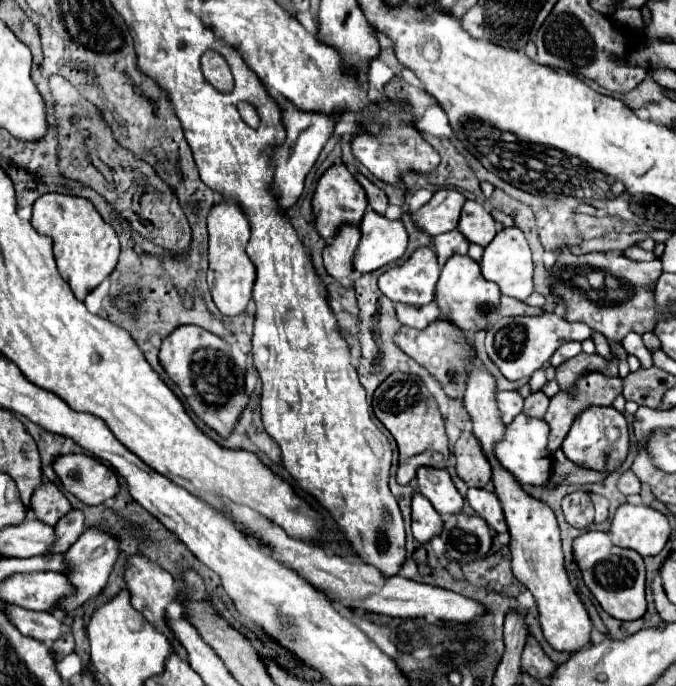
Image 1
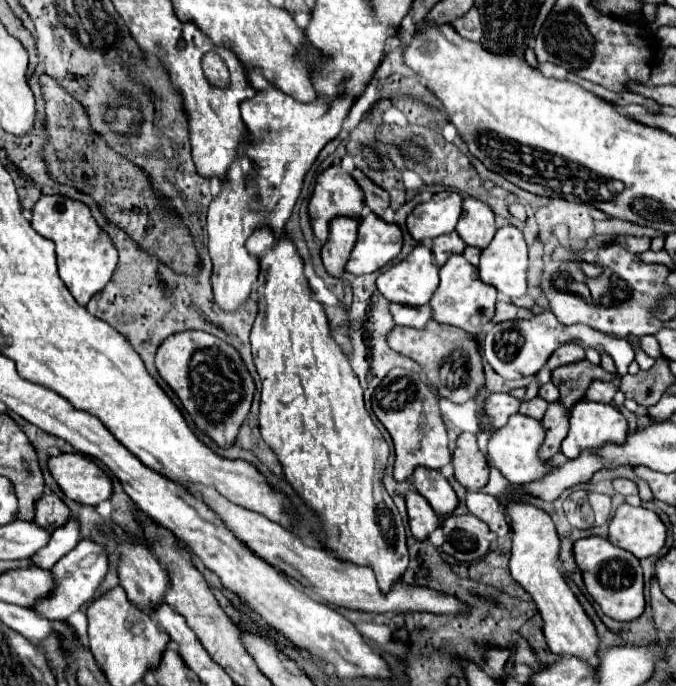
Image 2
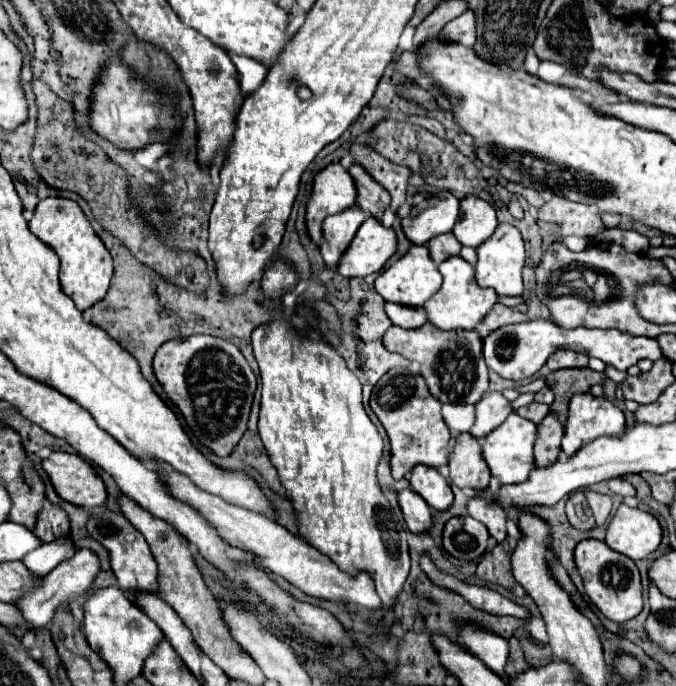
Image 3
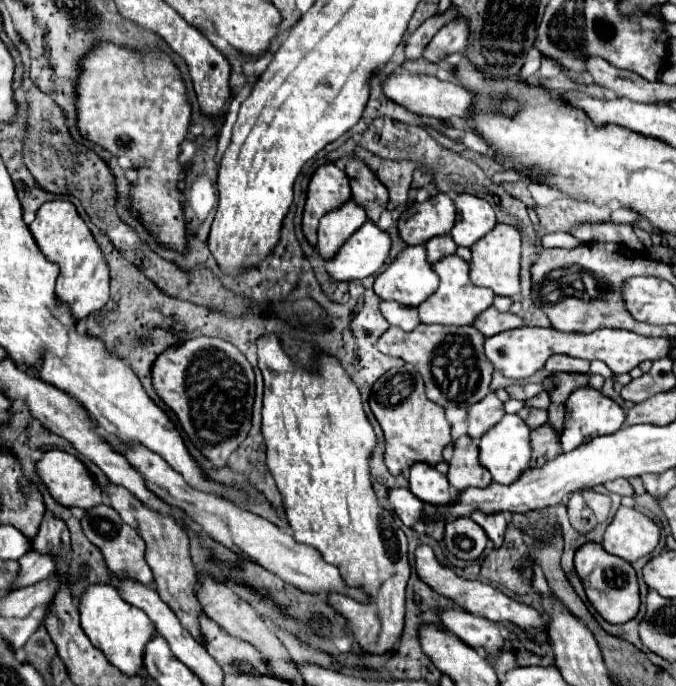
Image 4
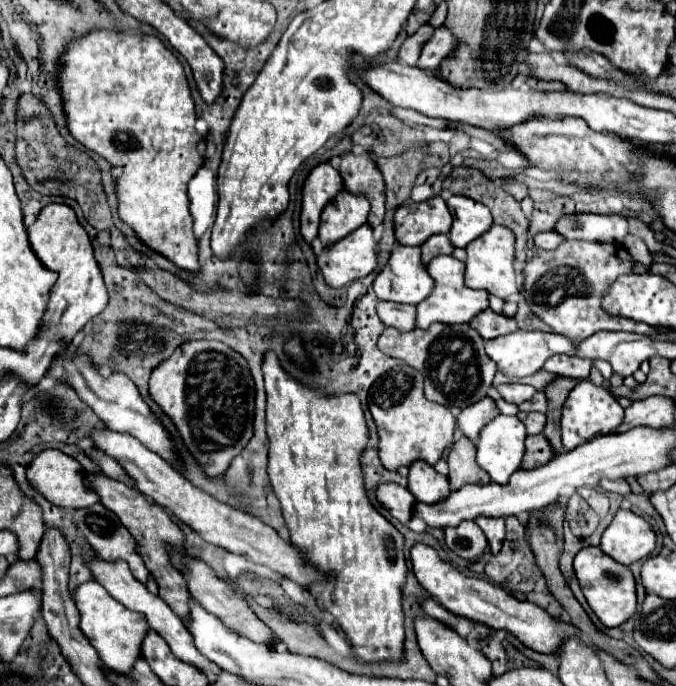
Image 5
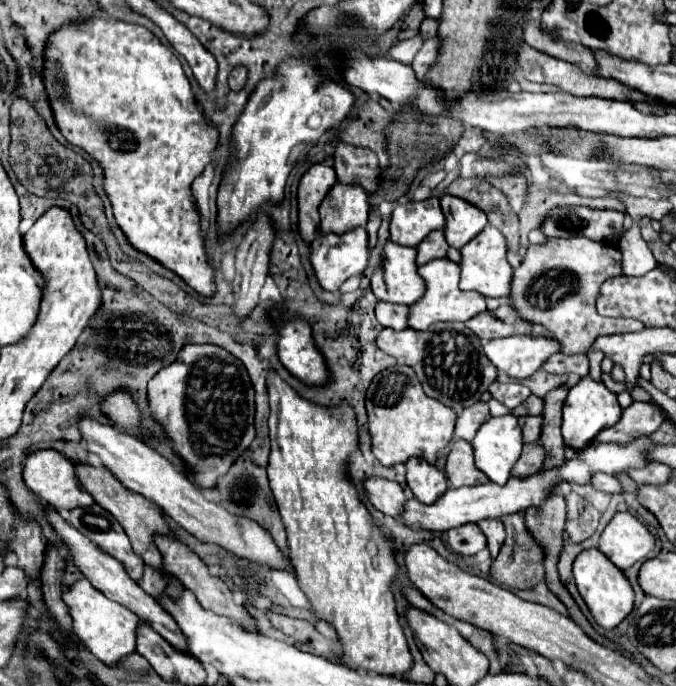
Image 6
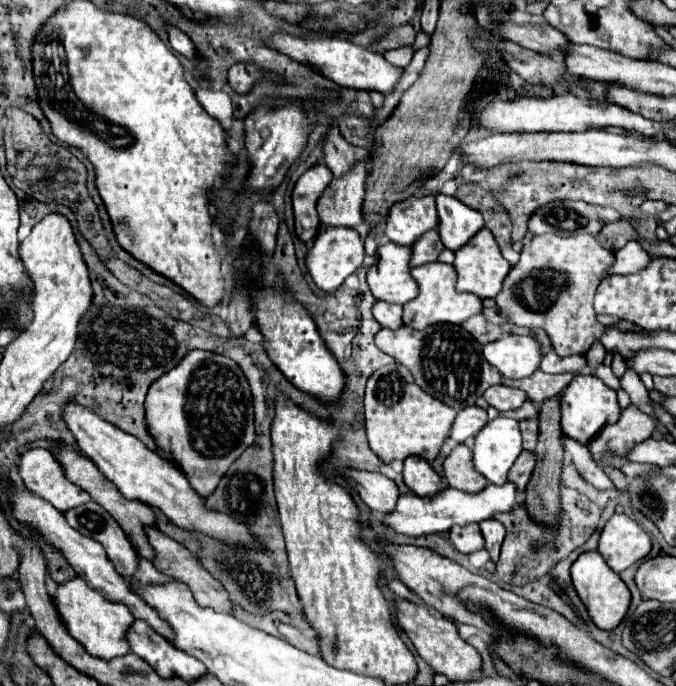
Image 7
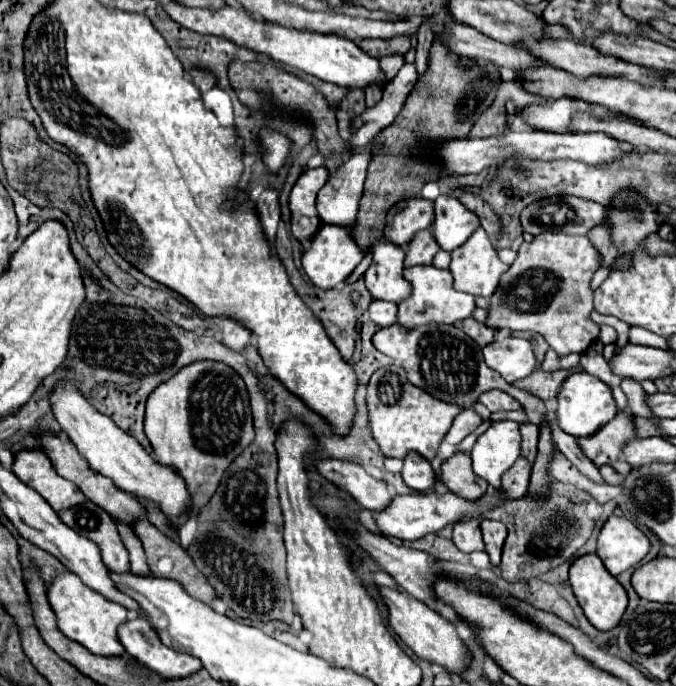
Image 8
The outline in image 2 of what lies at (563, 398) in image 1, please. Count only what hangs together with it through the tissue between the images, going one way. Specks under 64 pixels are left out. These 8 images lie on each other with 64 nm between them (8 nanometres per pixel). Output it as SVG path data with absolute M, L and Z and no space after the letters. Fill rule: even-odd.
M594 380L586 394L584 394L584 400L592 400L592 402L604 402L604 404L610 404L614 394L620 390L620 386L616 382L602 382L602 380ZM560 400L552 402L542 418L542 424L546 428L546 438L544 444L540 448L540 458L544 462L550 462L550 458L560 452L560 444L564 440L564 436L568 434L568 426L570 426L570 410L572 408L564 408L564 404Z

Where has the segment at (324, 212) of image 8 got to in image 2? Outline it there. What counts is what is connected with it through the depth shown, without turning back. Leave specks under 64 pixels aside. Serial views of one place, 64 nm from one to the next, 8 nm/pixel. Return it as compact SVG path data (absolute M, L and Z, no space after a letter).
M332 220L332 232L322 246L322 262L330 276L342 278L346 274L346 262L358 240L358 220Z

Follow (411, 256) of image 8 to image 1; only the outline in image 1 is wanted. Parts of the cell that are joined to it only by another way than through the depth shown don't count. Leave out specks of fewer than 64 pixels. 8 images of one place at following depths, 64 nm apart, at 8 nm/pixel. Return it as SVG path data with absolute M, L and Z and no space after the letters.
M452 230L440 236L434 236L434 246L436 246L436 256L438 256L438 264L444 266L446 260L454 254L468 254L470 242L466 240L466 236L460 230Z

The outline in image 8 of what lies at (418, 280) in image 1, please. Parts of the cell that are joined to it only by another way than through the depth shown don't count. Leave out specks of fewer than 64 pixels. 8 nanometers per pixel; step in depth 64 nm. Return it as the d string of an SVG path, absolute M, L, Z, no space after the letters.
M392 242L376 244L372 252L374 260L370 268L364 272L366 288L376 300L400 304L412 294L412 284L402 274L406 252Z

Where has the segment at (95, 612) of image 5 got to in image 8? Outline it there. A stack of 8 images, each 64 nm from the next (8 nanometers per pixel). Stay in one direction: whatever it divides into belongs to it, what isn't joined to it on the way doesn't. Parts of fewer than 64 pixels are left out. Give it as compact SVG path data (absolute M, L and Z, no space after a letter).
M72 572L58 576L52 586L48 586L48 602L58 618L58 628L70 640L82 644L96 656L120 656L124 654L124 646L118 640L118 628L128 620L128 610L116 602L106 600L102 594L90 590L78 576Z

